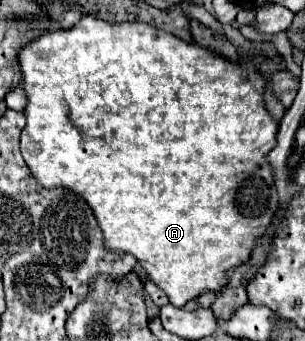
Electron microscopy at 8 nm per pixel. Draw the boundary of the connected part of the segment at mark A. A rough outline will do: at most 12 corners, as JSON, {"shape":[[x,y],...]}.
{"shape":[[81,18],[21,152],[173,306],[271,224],[251,64]]}

